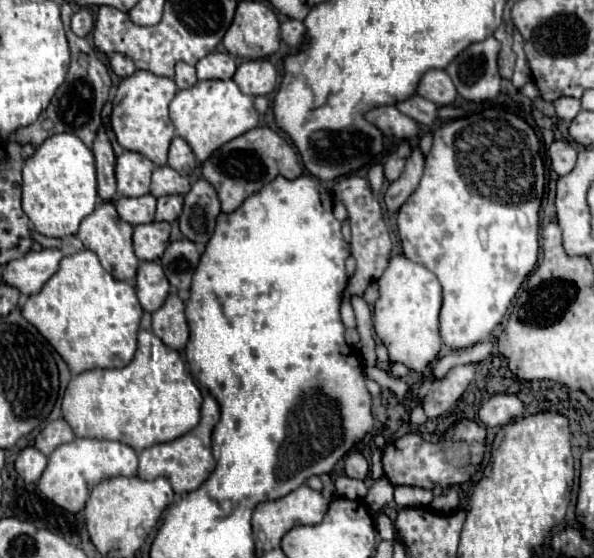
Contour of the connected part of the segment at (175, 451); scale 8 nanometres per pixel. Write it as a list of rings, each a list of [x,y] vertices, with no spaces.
[[[207,395],[203,399],[203,405],[205,407],[201,407],[201,421],[193,431],[185,433],[183,437],[175,441],[151,445],[141,451],[139,455],[139,477],[141,479],[153,481],[157,477],[167,477],[169,483],[173,485],[173,491],[183,495],[183,493],[199,489],[199,485],[213,473],[215,459],[211,453],[211,431],[219,421],[219,403],[211,395]]]

